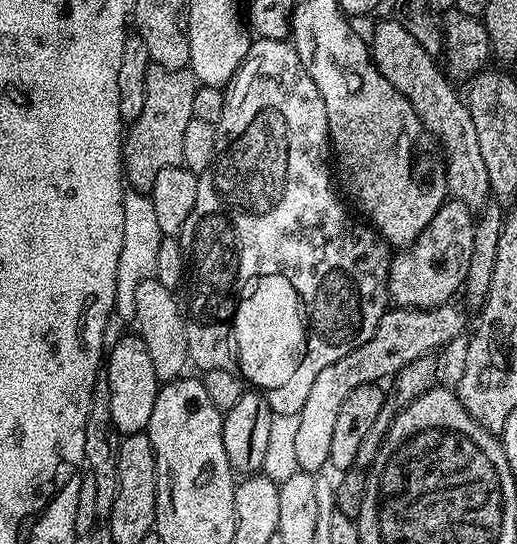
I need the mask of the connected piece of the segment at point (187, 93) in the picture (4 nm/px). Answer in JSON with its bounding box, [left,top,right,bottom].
[122,64,198,193]

